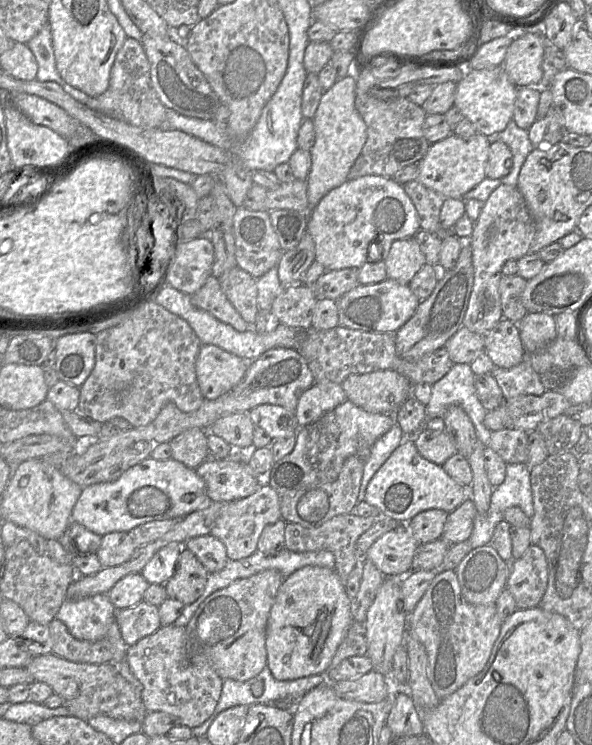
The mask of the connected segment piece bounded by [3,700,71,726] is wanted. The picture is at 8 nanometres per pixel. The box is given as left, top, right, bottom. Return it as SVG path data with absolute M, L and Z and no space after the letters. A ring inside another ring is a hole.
M28 700L23 703L11 704L3 715L6 720L26 723L31 726L55 716L71 716L71 714L64 705L51 709L44 704Z

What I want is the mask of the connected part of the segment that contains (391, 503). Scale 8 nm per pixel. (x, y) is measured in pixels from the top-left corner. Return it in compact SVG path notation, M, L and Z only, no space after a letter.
M404 439L369 481L364 501L378 508L383 516L408 523L416 514L429 509L450 513L467 497L466 487L454 481L440 465L423 458L413 439Z

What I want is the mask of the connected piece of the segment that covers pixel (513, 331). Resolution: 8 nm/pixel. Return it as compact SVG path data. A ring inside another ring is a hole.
M502 318L484 337L485 351L495 367L512 368L526 358L517 323Z

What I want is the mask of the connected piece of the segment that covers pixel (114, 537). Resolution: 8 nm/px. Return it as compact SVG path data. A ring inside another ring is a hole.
M111 532L102 536L96 556L102 568L118 566L137 550L129 532Z

